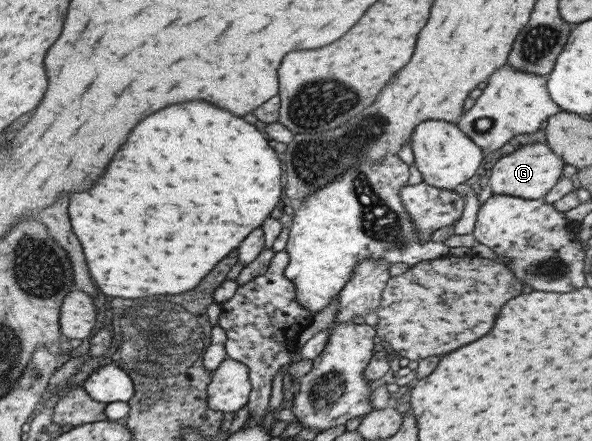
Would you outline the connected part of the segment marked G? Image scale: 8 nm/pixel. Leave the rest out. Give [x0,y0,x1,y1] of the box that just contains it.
[488,142,564,200]

